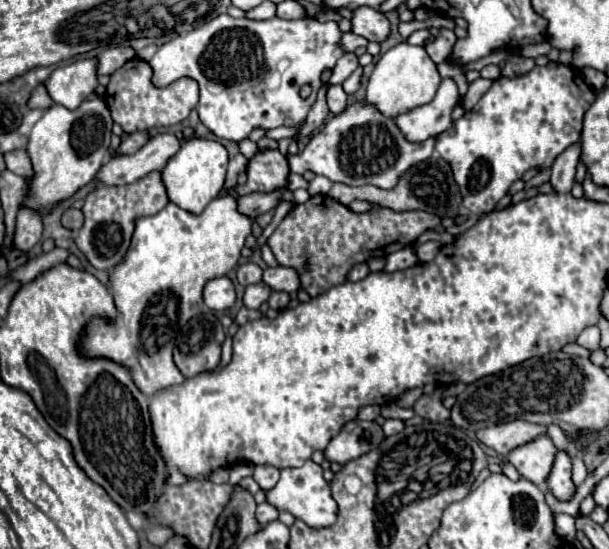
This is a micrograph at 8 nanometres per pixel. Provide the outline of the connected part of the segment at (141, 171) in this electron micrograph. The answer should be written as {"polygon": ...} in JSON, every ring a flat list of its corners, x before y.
{"polygon":[[157,134,139,152,131,156,111,158,111,164,101,166,97,178,101,180,101,184,111,184,111,186,131,184,153,170,163,170,167,160,173,154,177,154,179,148,181,142,177,136]]}

